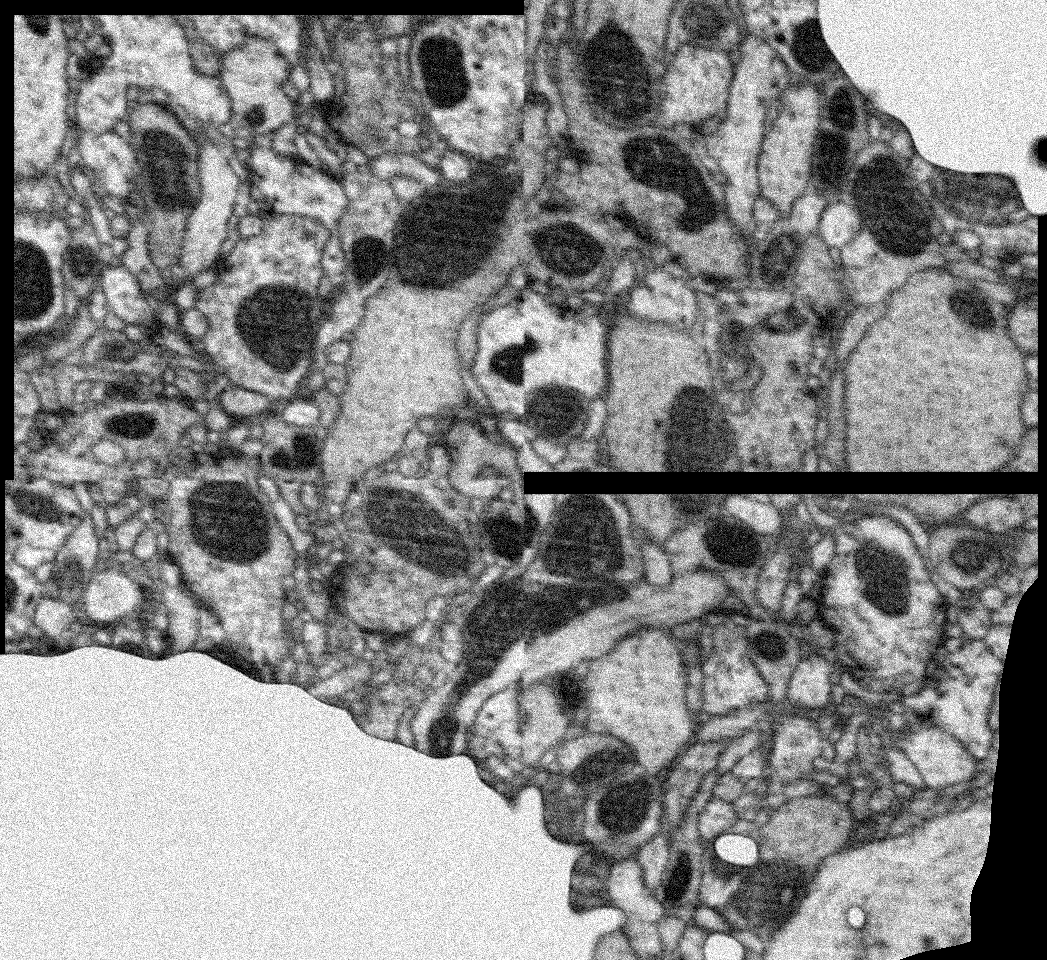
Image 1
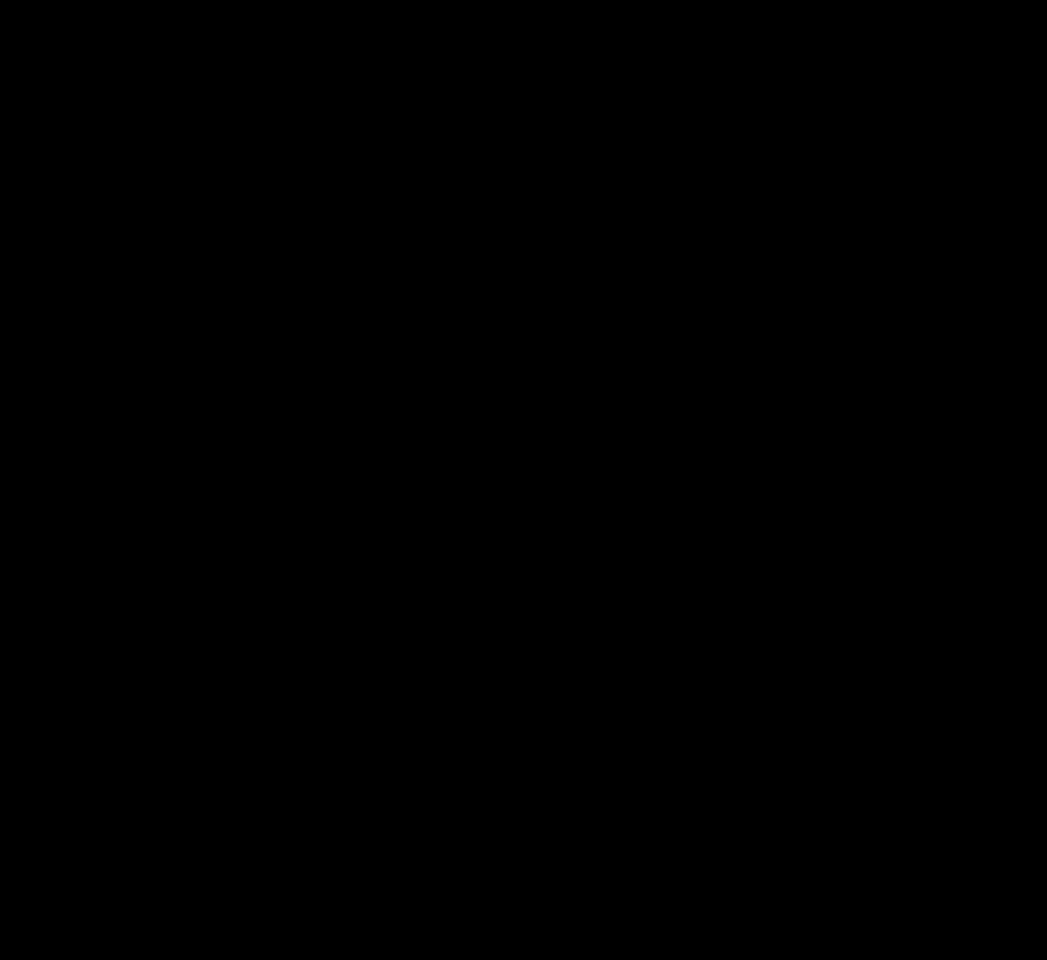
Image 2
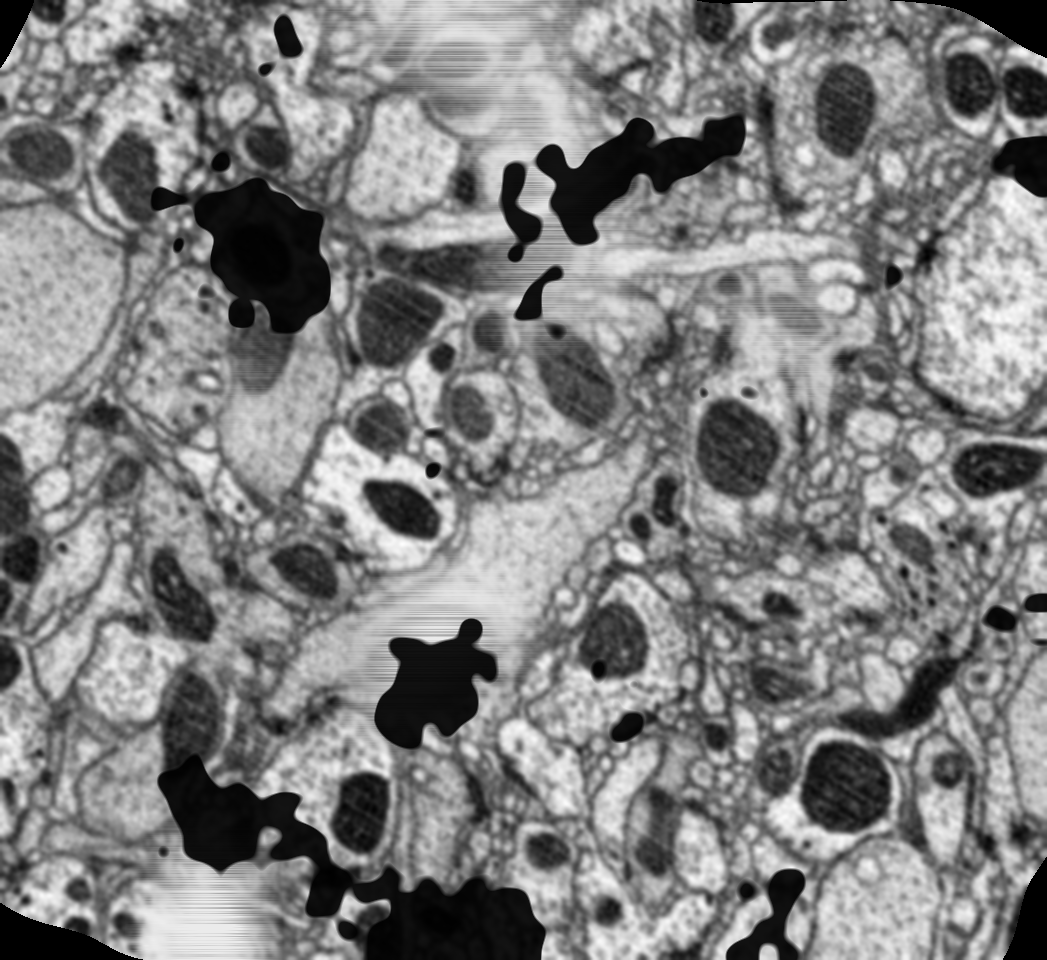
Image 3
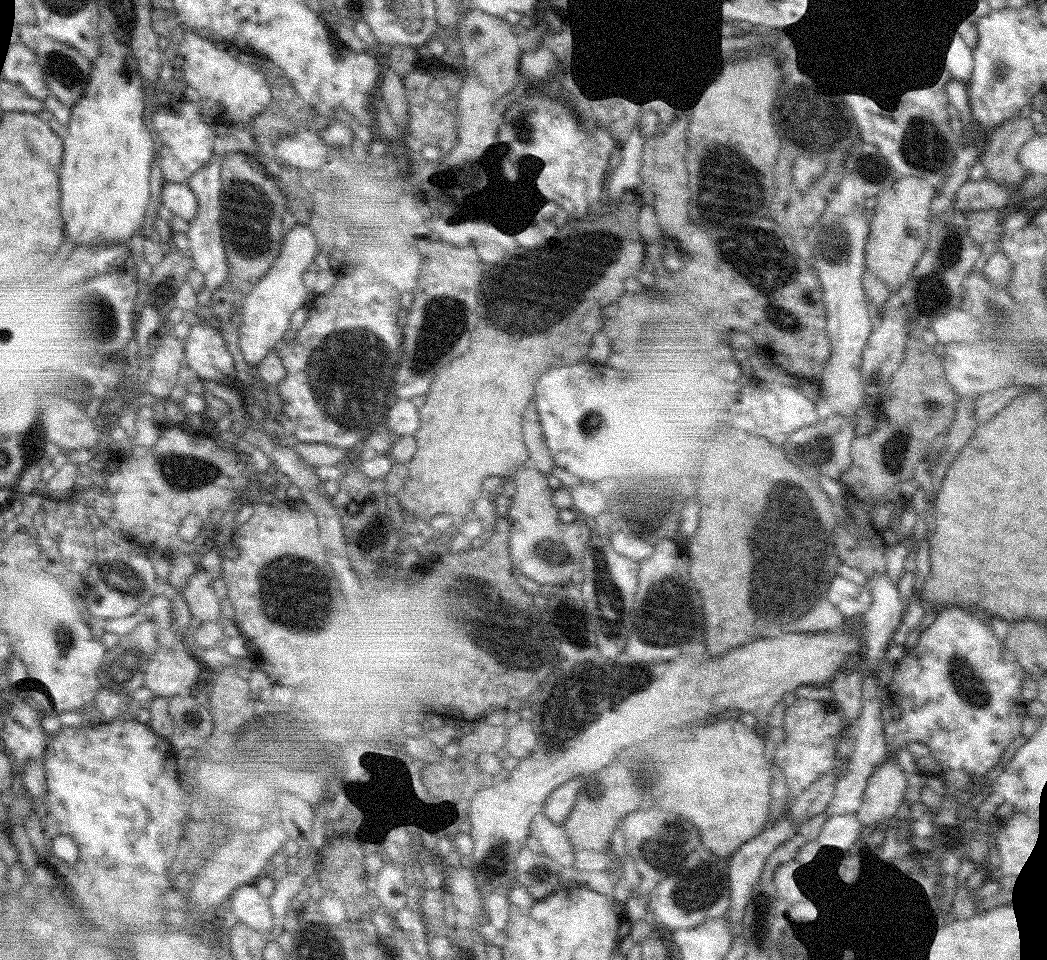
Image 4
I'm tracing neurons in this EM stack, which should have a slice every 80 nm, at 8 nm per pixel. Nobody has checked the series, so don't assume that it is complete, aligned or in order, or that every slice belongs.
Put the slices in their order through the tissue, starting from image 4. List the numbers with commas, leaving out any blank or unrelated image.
4, 1, 3

